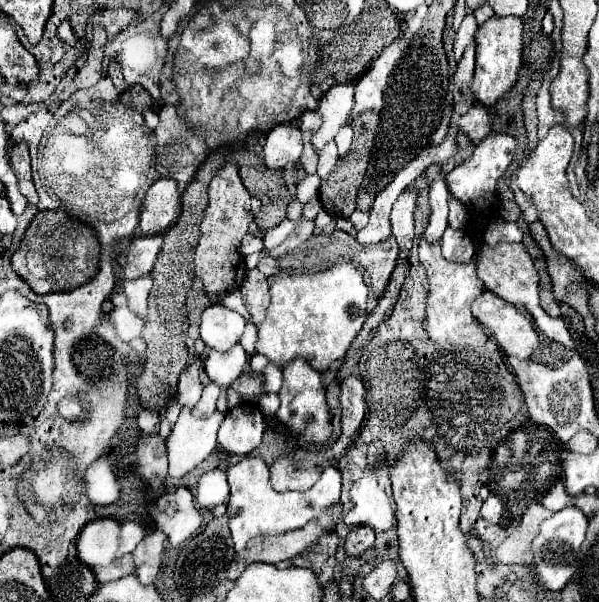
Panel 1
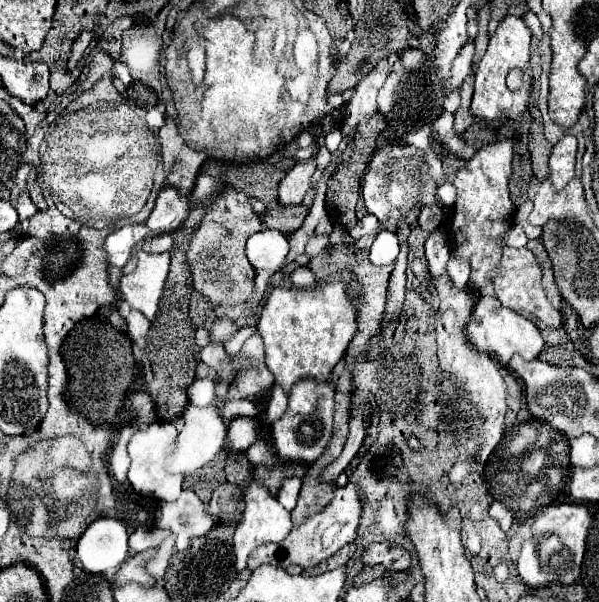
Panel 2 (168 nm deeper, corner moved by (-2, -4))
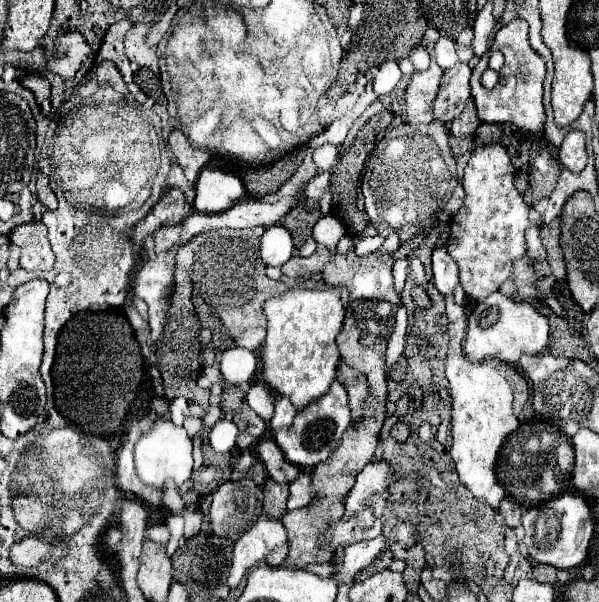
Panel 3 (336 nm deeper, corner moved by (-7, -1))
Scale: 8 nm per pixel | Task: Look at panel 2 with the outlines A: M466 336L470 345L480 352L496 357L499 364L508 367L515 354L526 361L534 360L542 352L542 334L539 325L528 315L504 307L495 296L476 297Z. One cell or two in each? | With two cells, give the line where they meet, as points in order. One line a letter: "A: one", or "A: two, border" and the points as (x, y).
A: one

